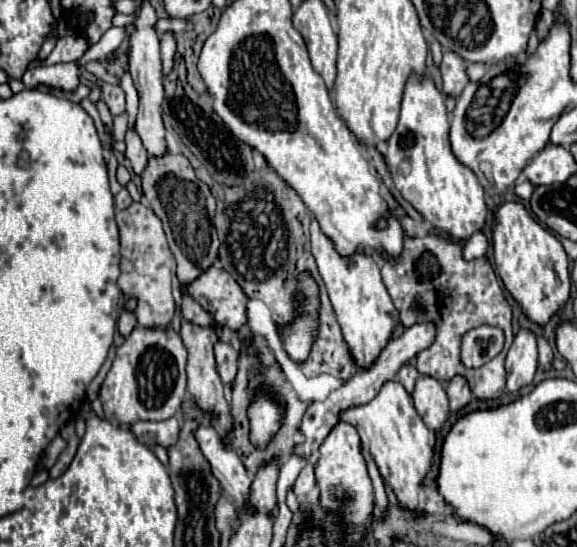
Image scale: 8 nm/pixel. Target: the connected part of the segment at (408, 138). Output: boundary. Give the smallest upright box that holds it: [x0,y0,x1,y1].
[385,74,487,240]

